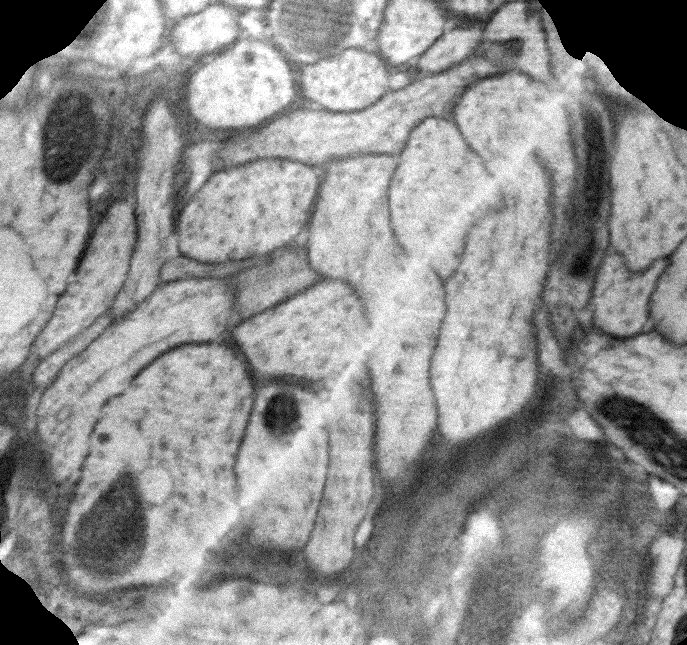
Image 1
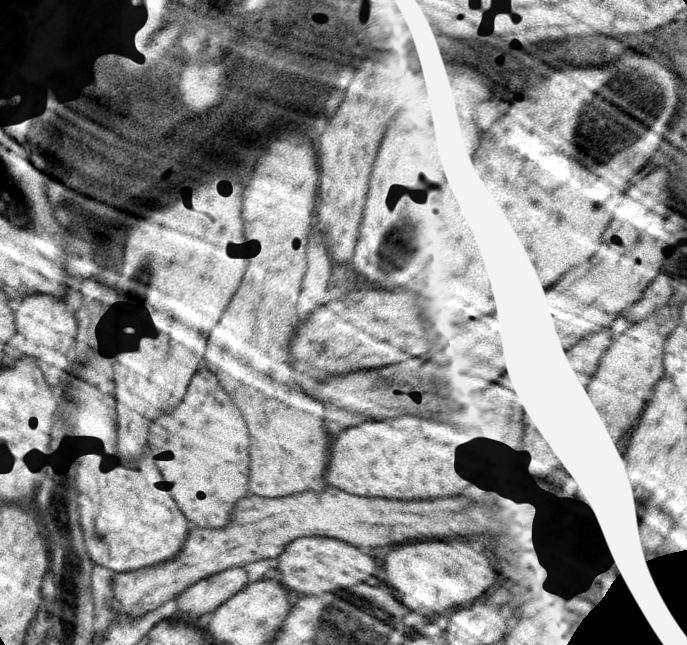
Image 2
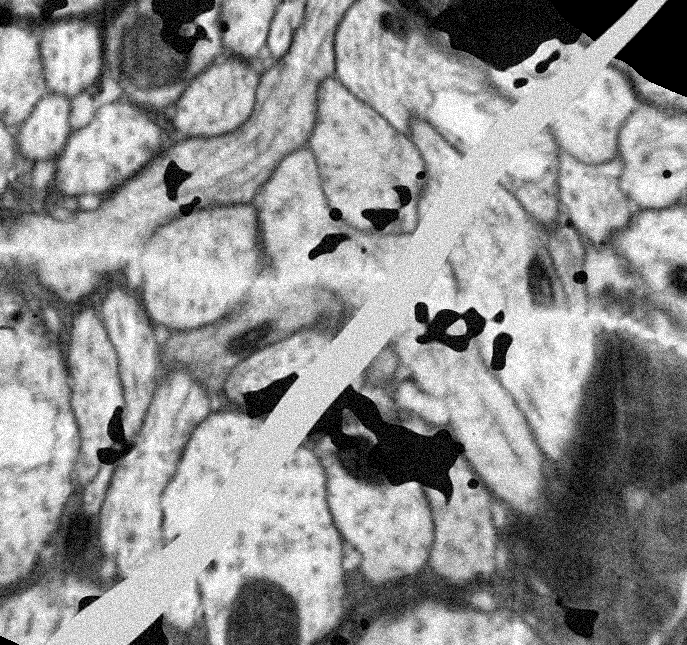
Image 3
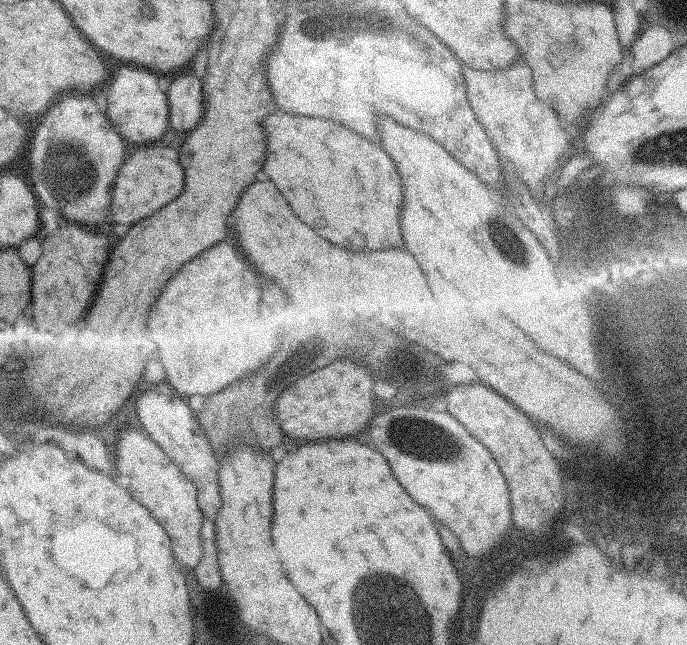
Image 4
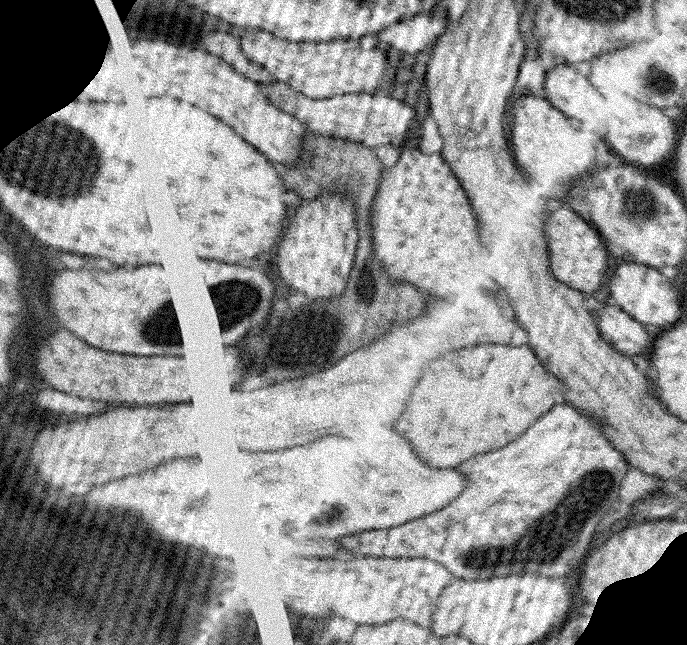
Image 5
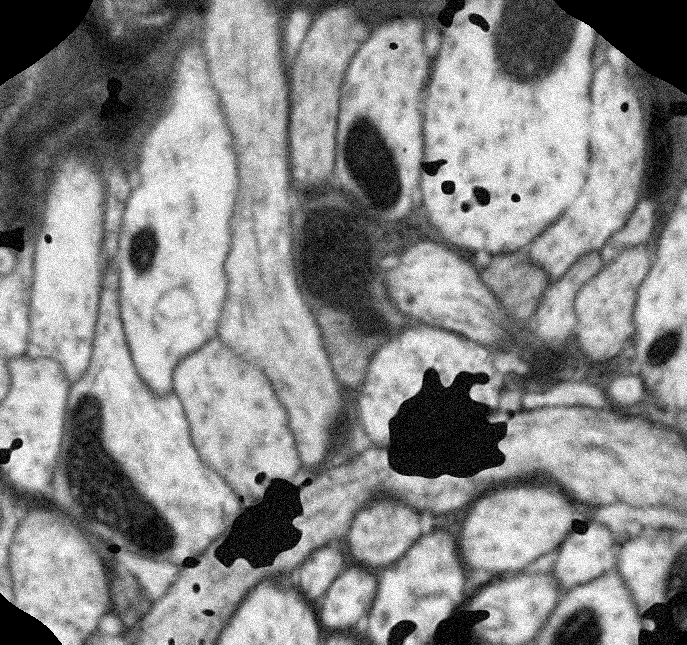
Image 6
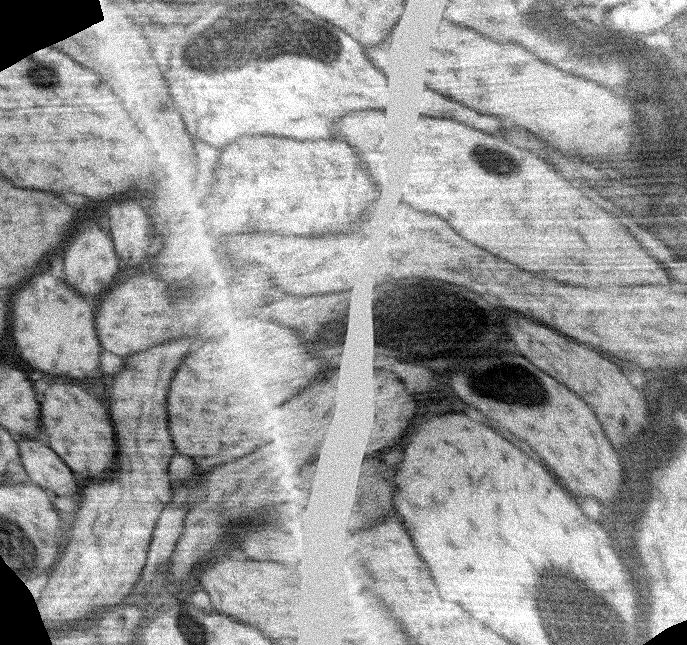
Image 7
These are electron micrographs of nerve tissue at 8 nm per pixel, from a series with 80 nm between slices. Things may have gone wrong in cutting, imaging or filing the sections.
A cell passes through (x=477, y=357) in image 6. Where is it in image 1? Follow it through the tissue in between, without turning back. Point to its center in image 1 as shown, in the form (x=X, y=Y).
(x=262, y=207)

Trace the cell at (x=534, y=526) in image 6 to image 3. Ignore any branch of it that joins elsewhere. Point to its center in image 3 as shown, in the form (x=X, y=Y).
(x=117, y=137)

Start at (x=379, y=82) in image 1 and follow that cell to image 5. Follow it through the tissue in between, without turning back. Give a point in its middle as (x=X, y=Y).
(x=579, y=255)

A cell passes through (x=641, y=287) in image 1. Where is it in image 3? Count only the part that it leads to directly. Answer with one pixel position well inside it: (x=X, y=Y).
(x=598, y=208)

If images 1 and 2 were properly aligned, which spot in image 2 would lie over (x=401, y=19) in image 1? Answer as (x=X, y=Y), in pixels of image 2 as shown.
(x=252, y=630)

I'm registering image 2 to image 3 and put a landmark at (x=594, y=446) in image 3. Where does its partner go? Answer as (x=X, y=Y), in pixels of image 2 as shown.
(x=194, y=143)

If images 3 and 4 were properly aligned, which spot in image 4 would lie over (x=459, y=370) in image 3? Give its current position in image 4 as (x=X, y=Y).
(x=460, y=328)

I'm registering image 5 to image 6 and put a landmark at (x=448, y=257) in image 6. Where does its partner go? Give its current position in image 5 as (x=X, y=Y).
(x=289, y=232)

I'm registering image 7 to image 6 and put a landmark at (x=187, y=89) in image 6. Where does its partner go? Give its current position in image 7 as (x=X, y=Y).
(x=612, y=256)

